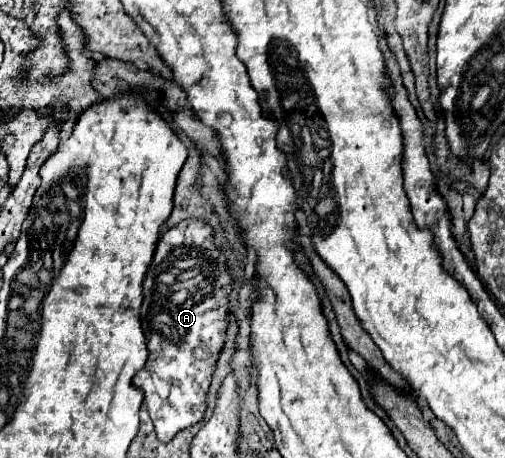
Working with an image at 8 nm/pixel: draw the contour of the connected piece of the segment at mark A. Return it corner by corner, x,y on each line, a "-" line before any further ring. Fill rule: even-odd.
185,219
177,227
167,229
155,249
153,261
147,269
145,281
143,281
143,305
141,305
141,325
147,335
147,349
149,359
145,367
137,373
135,381
137,387
145,393
145,403
149,417
155,425
157,437
161,441
169,441
177,431
187,429
195,425
205,411
205,395
207,387
211,383
211,375
215,369
215,361
219,355
219,349
223,347
223,337
227,329
227,295
231,291
231,277
225,271
225,257
219,253
217,245
213,243
213,231
211,227
201,219
-
155,271
195,271
193,279
177,281
173,285
157,283

